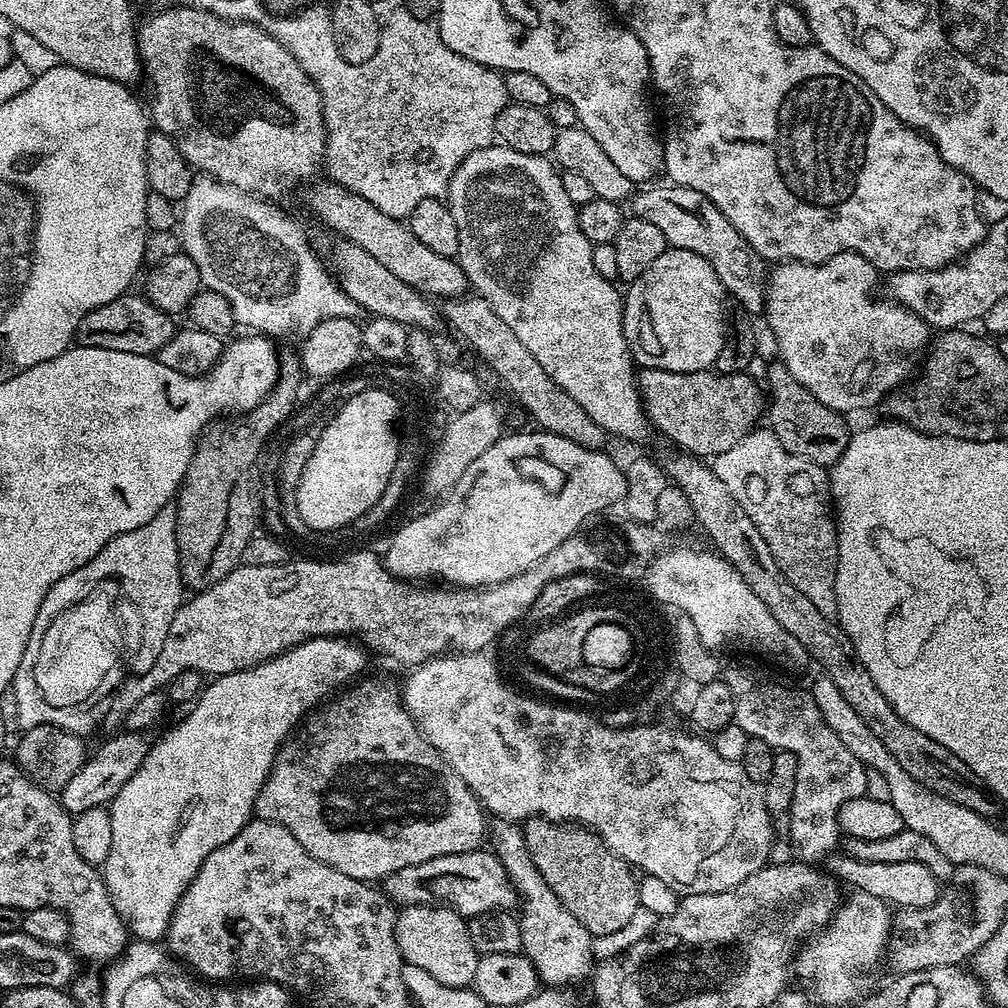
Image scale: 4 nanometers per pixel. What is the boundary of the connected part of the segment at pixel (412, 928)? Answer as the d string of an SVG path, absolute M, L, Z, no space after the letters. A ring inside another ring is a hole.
M409 904L397 915L395 934L404 964L419 966L446 986L467 988L471 985L481 955L474 950L468 921L459 912L447 906Z

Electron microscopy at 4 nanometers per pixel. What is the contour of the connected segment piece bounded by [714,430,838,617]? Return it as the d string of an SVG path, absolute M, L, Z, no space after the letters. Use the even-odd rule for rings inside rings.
M753 430L743 436L736 444L734 454L715 457L715 467L722 470L722 482L729 488L730 494L734 494L742 510L750 514L750 522L758 526L758 534L766 538L766 546L770 546L770 554L774 554L774 562L778 562L782 574L786 574L786 578L794 582L794 586L798 586L798 590L802 590L802 594L806 594L806 598L810 598L822 614L835 617L838 538L834 512L830 507L829 473L821 465L798 454L790 454L772 431L760 431Z

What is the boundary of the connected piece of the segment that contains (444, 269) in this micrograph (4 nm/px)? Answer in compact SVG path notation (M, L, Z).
M332 180L318 181L305 187L304 200L309 210L326 227L338 232L339 237L362 247L402 282L425 296L438 296L438 299L445 300L460 298L467 293L470 285L457 259L437 254L424 246L418 238L414 238L407 225L378 210L361 195L345 190Z

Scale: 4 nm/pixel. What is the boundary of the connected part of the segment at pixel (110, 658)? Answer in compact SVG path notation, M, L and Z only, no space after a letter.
M104 592L85 595L82 602L78 602L70 610L58 614L53 625L44 637L43 652L35 660L34 678L37 679L42 696L51 706L78 707L87 705L88 699L104 684L104 679L112 672L112 667L120 660L120 624L116 621L116 612L108 601Z

